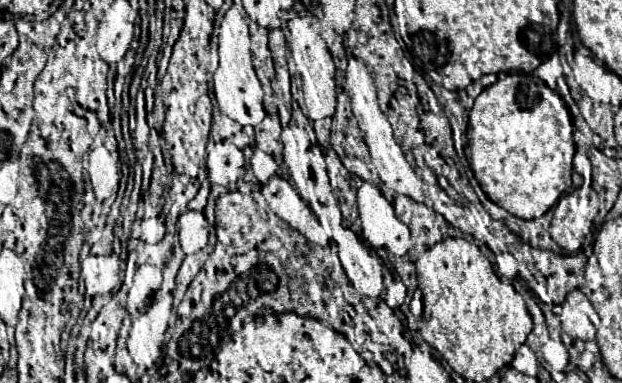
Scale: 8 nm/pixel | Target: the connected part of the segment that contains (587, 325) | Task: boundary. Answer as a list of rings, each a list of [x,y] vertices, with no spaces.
[[[579,290],[567,294],[565,302],[561,304],[559,320],[567,336],[577,340],[595,340],[597,312],[593,304]]]

